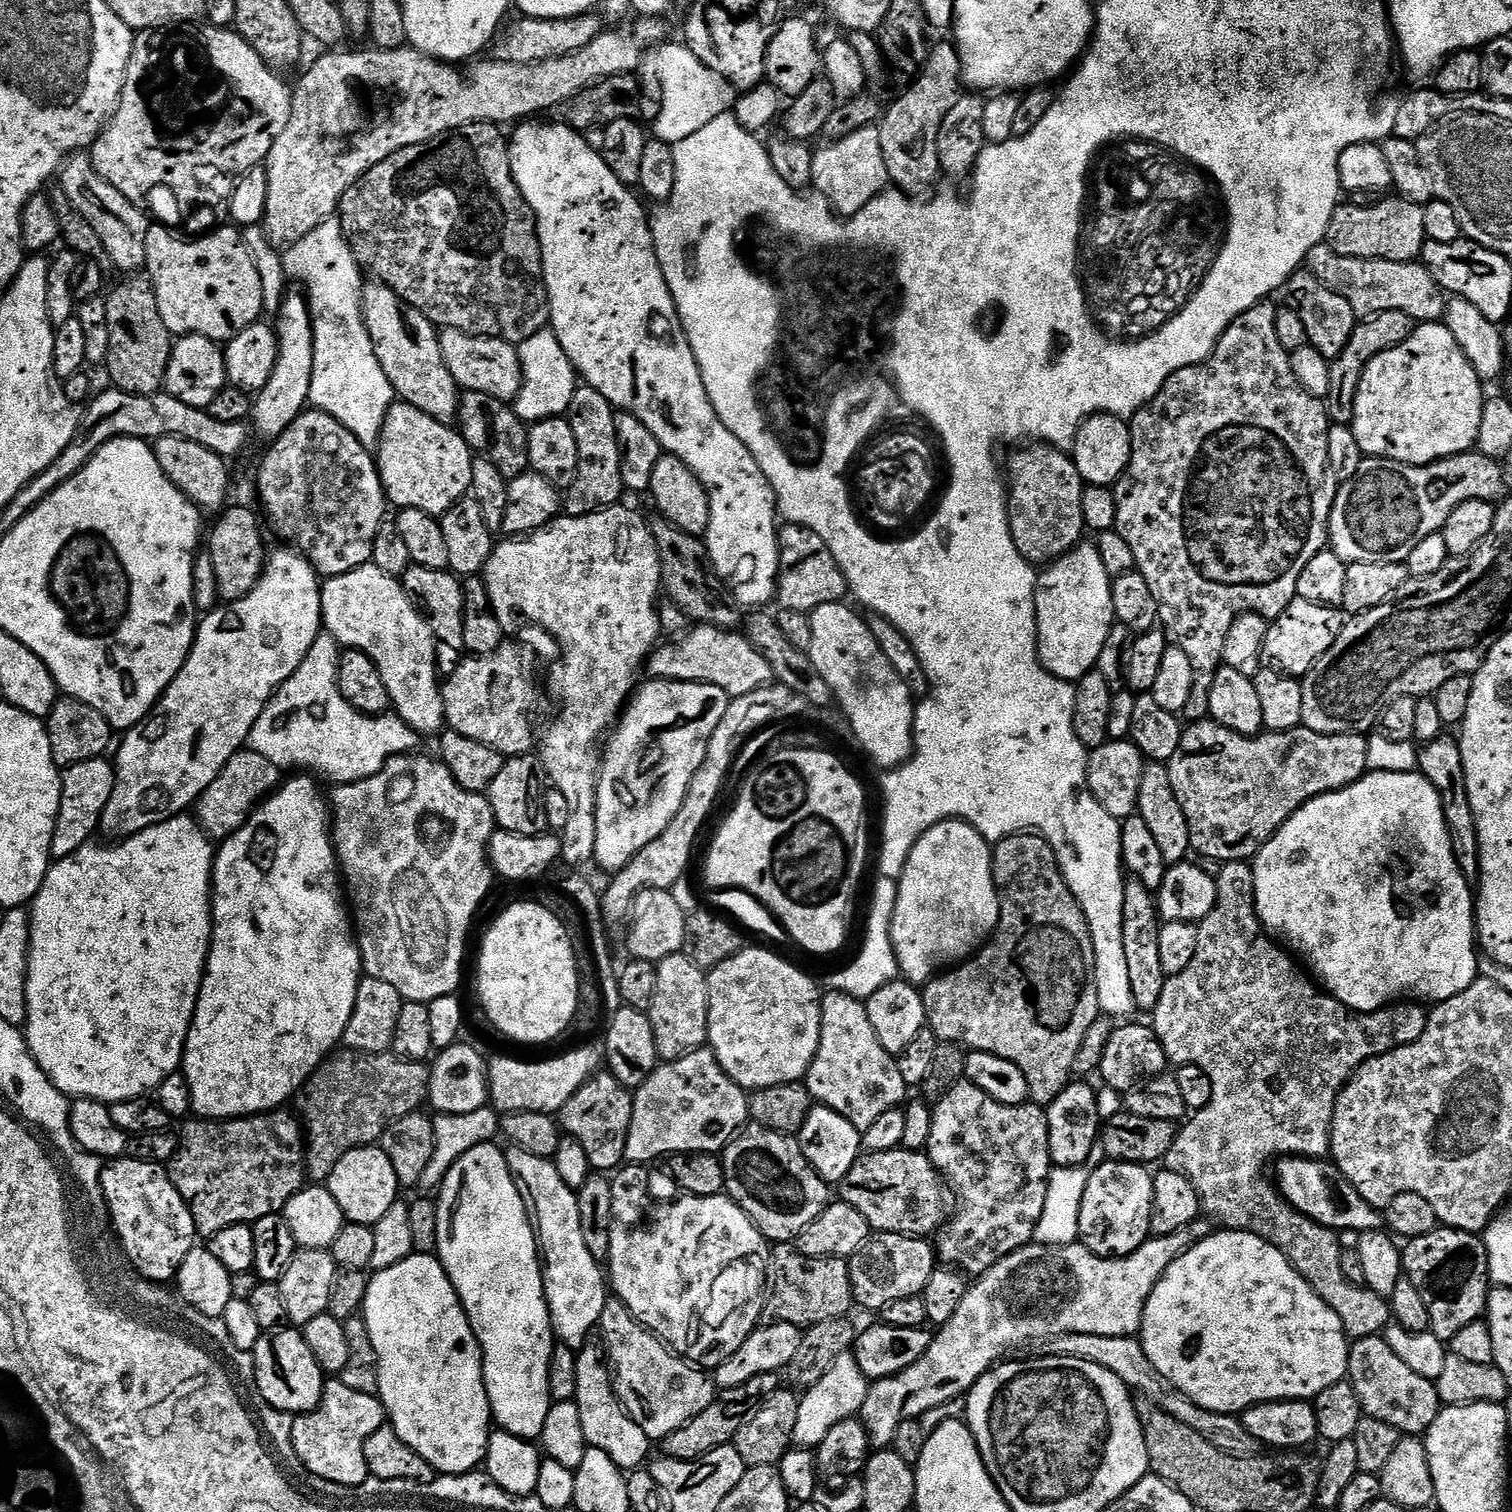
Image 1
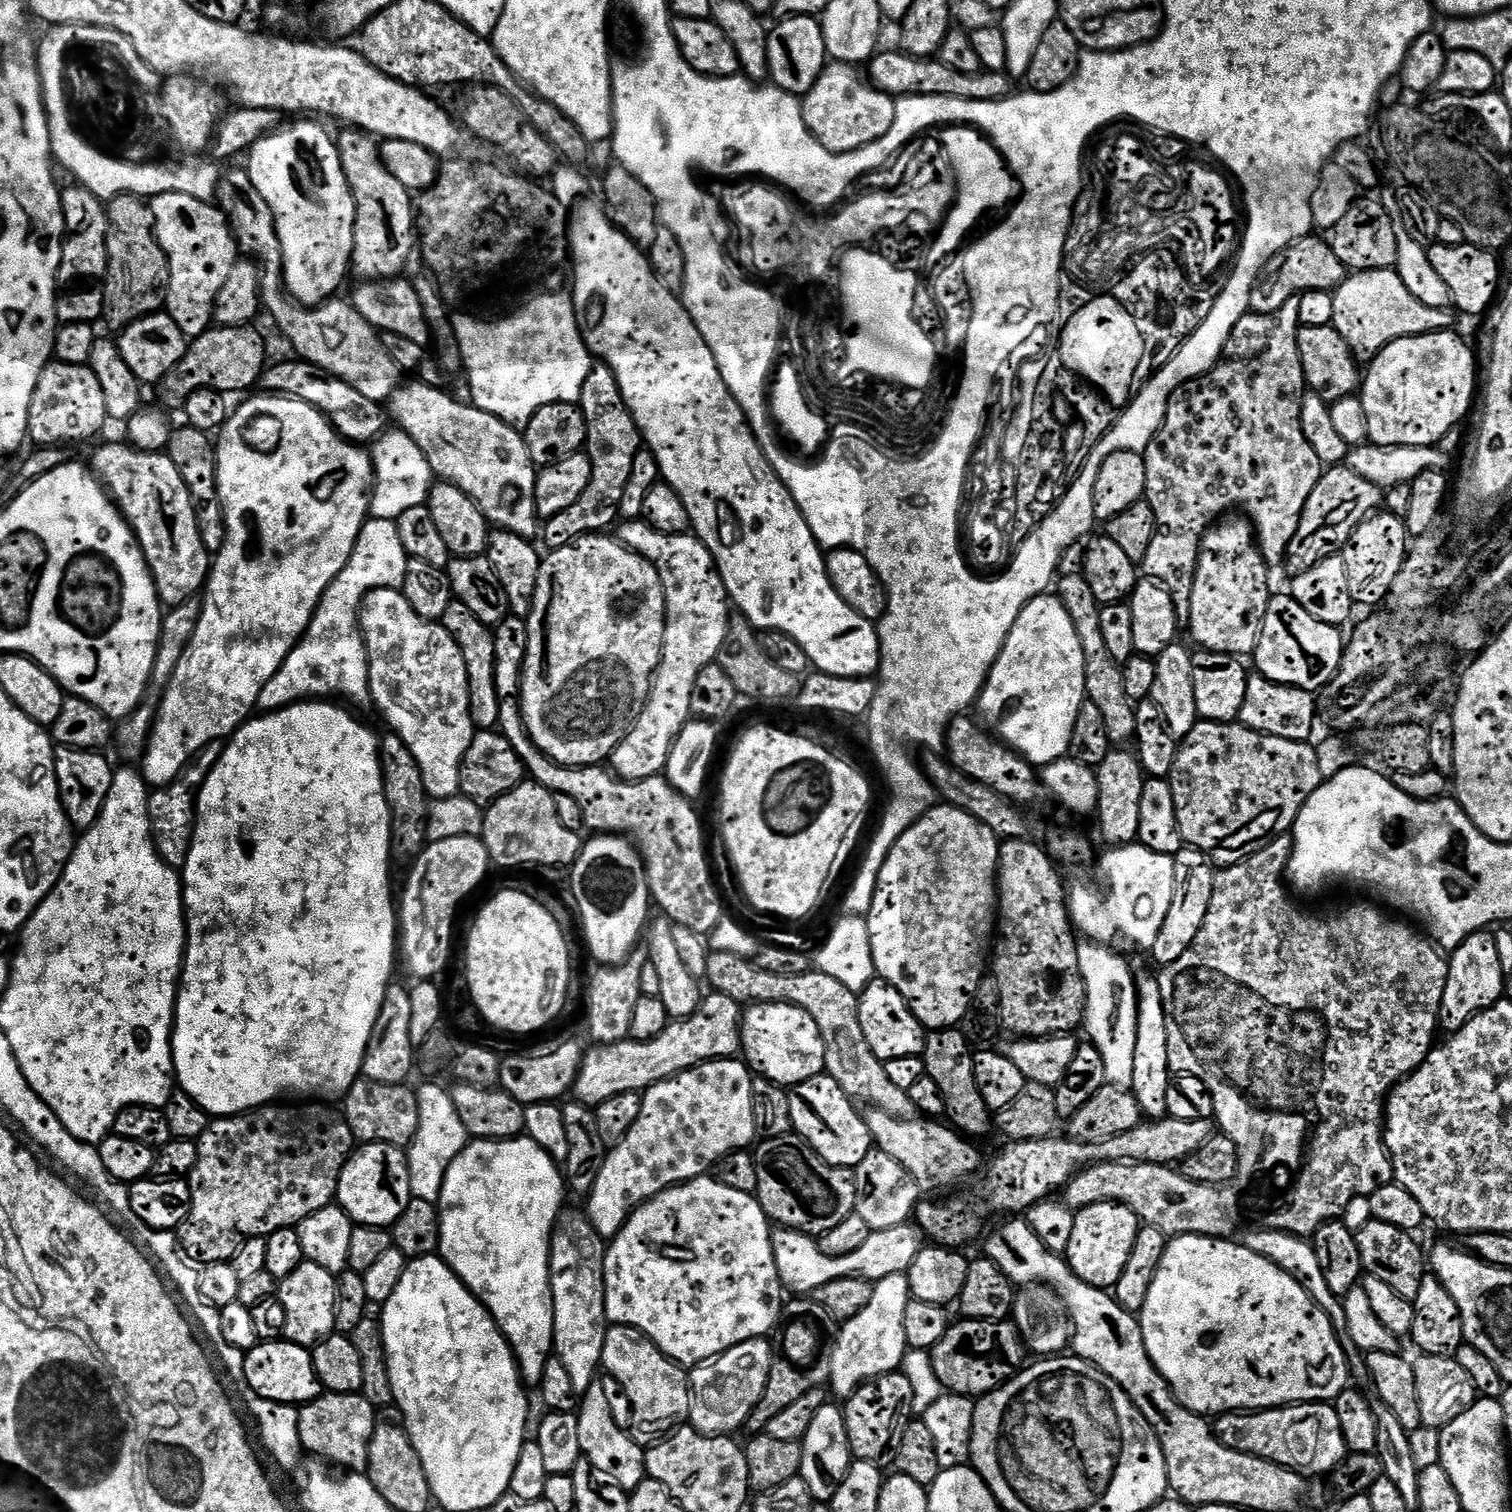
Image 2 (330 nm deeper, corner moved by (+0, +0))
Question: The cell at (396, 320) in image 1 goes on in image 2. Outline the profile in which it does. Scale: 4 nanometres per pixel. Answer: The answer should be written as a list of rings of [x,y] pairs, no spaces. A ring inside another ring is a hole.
[[[344,130],[336,140],[336,148],[340,152],[342,170],[346,174],[346,182],[352,187],[352,197],[356,203],[356,221],[354,222],[354,250],[352,251],[352,268],[368,282],[388,282],[399,277],[400,272],[408,264],[412,256],[412,247],[417,247],[418,232],[412,229],[414,220],[414,196],[406,186],[394,178],[381,160],[381,145],[368,133],[359,130]]]

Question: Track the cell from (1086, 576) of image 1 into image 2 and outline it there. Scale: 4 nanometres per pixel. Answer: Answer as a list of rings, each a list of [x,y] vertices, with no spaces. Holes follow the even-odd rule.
[[[1041,594],[1025,606],[1022,614],[1018,614],[994,666],[988,671],[988,681],[978,697],[979,715],[1012,751],[1033,766],[1043,766],[1069,755],[1074,722],[1086,699],[1085,682],[1084,655],[1082,642],[1078,642],[1078,630],[1074,628],[1074,622],[1059,595]]]

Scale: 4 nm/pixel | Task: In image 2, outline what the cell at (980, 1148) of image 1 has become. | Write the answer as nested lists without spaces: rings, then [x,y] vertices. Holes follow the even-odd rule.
[[[959,1027],[941,1028],[927,1033],[924,1042],[924,1071],[942,1090],[946,1098],[946,1116],[955,1131],[968,1138],[984,1136],[990,1132],[990,1110],[978,1094],[978,1082],[974,1082],[973,1045]]]

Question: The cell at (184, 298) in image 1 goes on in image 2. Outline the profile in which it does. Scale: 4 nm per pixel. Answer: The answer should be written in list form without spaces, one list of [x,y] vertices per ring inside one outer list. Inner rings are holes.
[[[177,192],[158,194],[150,200],[156,237],[162,250],[168,256],[170,282],[168,283],[166,311],[174,318],[174,322],[178,322],[178,330],[182,330],[182,334],[189,338],[195,338],[208,331],[214,320],[216,300],[220,297],[220,292],[228,280],[237,271],[236,240],[232,237],[233,229],[230,227],[229,217],[224,212],[220,213],[215,208],[216,206],[215,203],[206,200],[190,198],[190,194]]]

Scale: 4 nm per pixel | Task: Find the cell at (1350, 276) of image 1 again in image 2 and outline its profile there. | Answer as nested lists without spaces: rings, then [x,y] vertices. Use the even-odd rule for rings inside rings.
[[[1305,238],[1292,245],[1279,258],[1272,261],[1263,273],[1262,279],[1254,285],[1250,294],[1250,309],[1253,313],[1267,318],[1286,302],[1297,299],[1298,294],[1322,290],[1332,292],[1344,281],[1346,269],[1338,262],[1331,243],[1327,239]]]

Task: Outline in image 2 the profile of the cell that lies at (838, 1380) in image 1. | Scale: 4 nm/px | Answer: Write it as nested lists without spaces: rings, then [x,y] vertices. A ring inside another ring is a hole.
[[[890,1274],[890,1278],[875,1281],[870,1294],[870,1302],[858,1310],[849,1320],[843,1321],[837,1331],[830,1358],[830,1392],[841,1398],[853,1396],[857,1388],[877,1376],[897,1371],[903,1365],[904,1354],[909,1351],[906,1329],[902,1327],[902,1317],[910,1299],[908,1278],[905,1274]]]

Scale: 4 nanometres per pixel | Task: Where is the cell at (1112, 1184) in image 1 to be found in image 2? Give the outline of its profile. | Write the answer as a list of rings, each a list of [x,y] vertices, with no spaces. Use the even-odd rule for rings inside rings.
[[[1098,1202],[1075,1213],[1074,1234],[1070,1234],[1070,1246],[1066,1253],[1068,1265],[1073,1274],[1090,1286],[1105,1290],[1115,1289],[1122,1270],[1126,1270],[1126,1258],[1134,1250],[1136,1231],[1142,1227],[1141,1221],[1125,1204]]]

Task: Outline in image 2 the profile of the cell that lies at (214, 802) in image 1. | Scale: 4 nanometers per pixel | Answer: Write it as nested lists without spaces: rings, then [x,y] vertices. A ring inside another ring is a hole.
[[[215,740],[203,745],[199,749],[194,760],[194,768],[200,773],[185,770],[180,777],[163,790],[156,790],[149,795],[148,813],[150,814],[150,826],[152,827],[152,841],[156,843],[156,849],[161,858],[171,866],[171,868],[183,869],[186,858],[190,854],[192,845],[192,829],[194,827],[194,793],[201,783],[201,774],[207,774],[218,762],[218,758],[224,753],[224,740]]]

